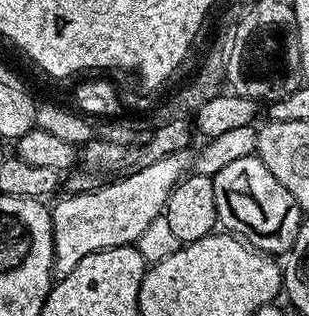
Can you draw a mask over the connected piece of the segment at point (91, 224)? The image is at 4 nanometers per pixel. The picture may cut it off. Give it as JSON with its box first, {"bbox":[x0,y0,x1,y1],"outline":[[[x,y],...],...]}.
{"bbox":[50,150,194,279],"outline":[[[177,150],[173,155],[147,162],[142,169],[92,191],[78,195],[67,194],[50,207],[52,237],[54,238],[54,270],[58,279],[68,277],[84,257],[100,249],[125,247],[135,244],[155,217],[163,214],[175,184],[194,165],[193,150]]]}

